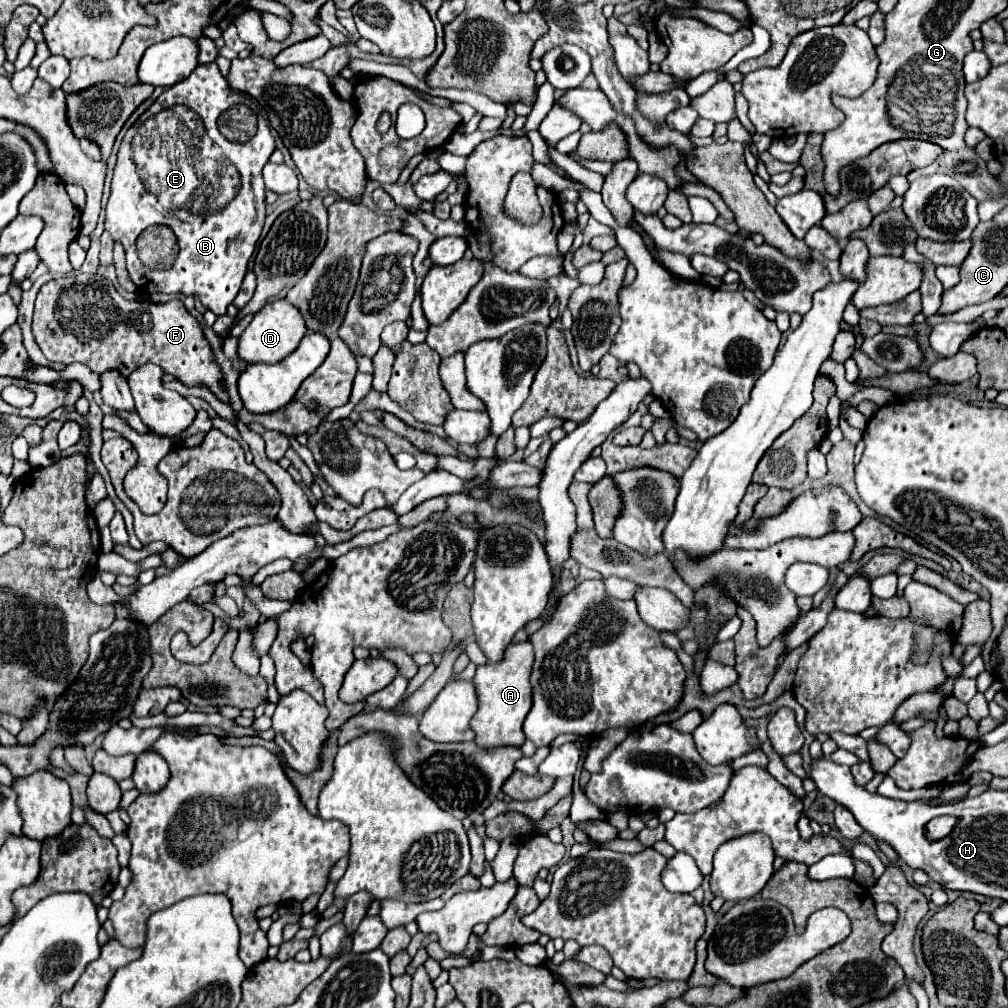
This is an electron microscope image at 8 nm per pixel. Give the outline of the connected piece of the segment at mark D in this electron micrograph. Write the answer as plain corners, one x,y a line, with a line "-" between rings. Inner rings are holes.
287,299
271,301
253,317
249,327
239,337
239,357
247,363
279,363
297,349
305,333
305,319
293,303

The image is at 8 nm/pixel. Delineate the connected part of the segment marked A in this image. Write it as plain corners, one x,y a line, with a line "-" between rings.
529,641
525,643
513,643
509,645
505,659
499,663
485,663
477,667
475,673
475,687
479,697
479,709
471,719
471,729
475,731
475,743
481,747
503,747
503,745
515,745
521,747
525,741
523,733
523,721
531,709
533,691
531,691
531,667
533,667
533,645

